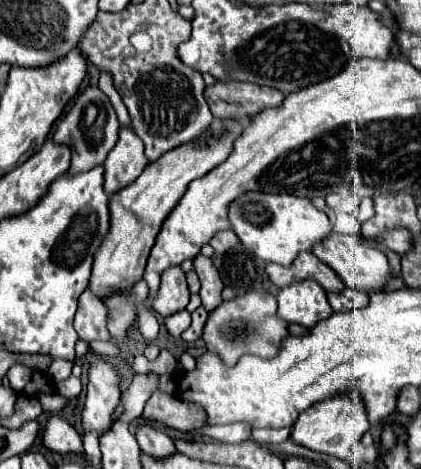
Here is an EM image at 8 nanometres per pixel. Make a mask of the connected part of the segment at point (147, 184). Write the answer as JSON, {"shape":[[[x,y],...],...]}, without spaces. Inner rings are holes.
{"shape":[[[225,120],[225,128],[227,128],[227,136],[207,146],[199,148],[195,144],[183,144],[175,150],[169,150],[169,154],[163,154],[159,160],[149,164],[135,182],[121,188],[117,194],[109,196],[111,226],[109,226],[109,234],[103,238],[93,258],[93,270],[89,280],[89,290],[99,300],[105,300],[113,294],[129,294],[129,296],[133,294],[133,282],[143,280],[143,268],[147,264],[149,252],[155,244],[155,236],[159,234],[167,214],[177,206],[189,182],[201,178],[229,156],[233,148],[233,140],[243,130],[241,124],[235,120]]]}

